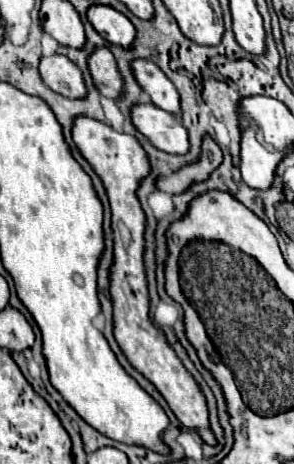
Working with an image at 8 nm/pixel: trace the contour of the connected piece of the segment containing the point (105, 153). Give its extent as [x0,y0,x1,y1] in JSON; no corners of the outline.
[73,117,217,445]

